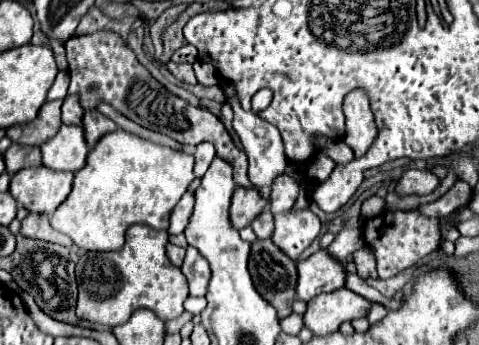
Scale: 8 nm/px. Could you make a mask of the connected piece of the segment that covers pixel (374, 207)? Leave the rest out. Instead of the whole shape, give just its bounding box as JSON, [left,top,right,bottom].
[362,195,384,217]

